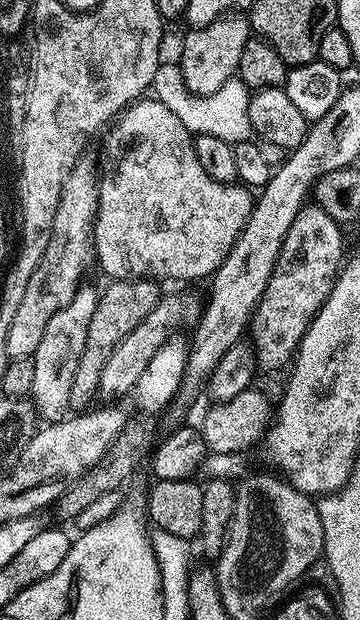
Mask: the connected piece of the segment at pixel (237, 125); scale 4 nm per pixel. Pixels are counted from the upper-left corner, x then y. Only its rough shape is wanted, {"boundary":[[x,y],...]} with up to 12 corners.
{"boundary":[[176,64],[151,82],[192,134],[256,139],[251,91],[237,76],[216,93],[190,93]]}

